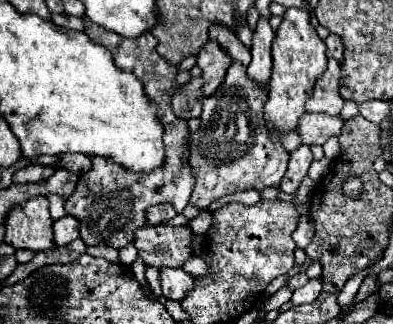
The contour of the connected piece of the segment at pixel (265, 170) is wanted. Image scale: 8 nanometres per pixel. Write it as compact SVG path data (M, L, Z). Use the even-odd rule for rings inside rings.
M234 61L228 67L226 77L216 93L204 99L200 129L192 135L190 143L188 161L196 179L190 205L208 209L210 203L224 195L248 189L260 191L268 185L280 185L286 173L288 153L280 143L274 143L274 137L270 135L270 131L266 131L266 121L262 119L266 95L268 91L246 75L246 67ZM214 167L218 169L218 175Z

